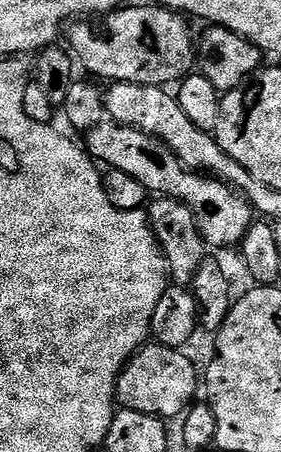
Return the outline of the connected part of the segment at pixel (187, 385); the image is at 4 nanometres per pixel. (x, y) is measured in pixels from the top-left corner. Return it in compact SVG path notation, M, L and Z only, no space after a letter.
M158 343L140 349L127 362L115 385L118 404L122 408L136 409L154 417L182 417L196 400L195 392L201 389L200 370L199 373L195 370L194 363L185 354L183 349L170 349Z

